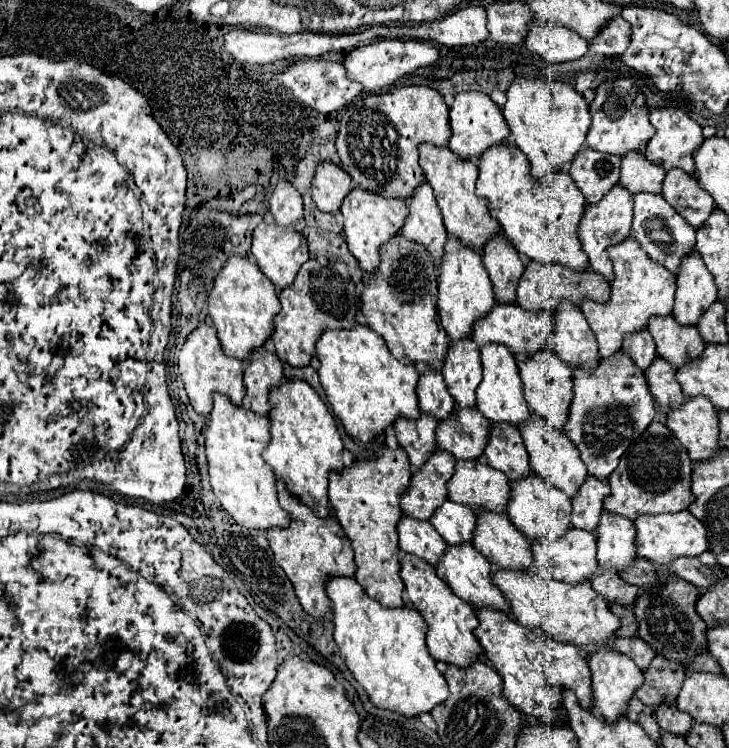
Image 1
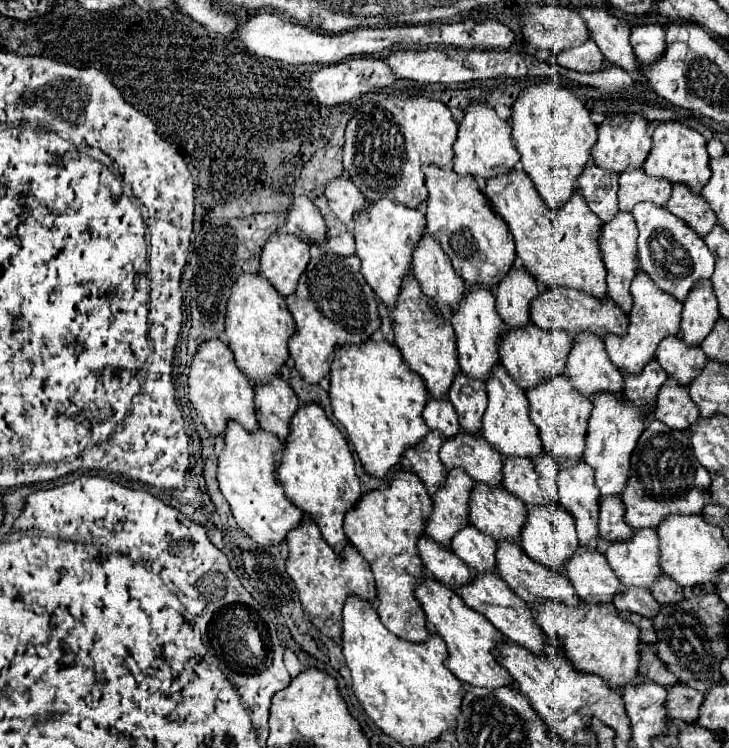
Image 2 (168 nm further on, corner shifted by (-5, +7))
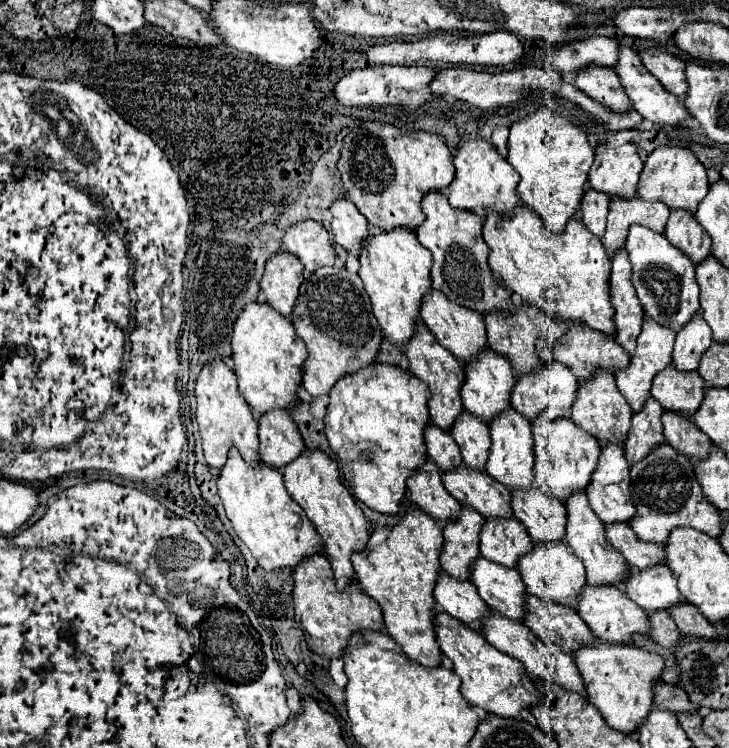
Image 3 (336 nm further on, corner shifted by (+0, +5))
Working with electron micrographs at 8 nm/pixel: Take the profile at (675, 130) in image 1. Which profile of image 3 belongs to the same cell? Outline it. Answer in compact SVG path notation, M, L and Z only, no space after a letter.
M657 146L645 162L645 168L639 178L637 194L643 200L661 200L669 208L683 208L689 212L697 210L697 204L707 196L709 180L705 166L689 148L681 146Z

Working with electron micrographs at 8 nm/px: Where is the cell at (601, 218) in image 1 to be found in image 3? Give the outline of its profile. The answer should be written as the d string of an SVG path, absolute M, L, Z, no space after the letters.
M625 248L615 252L615 258L611 258L609 300L615 310L615 338L631 356L635 352L635 338L641 332L643 308L631 284L631 262L627 260Z

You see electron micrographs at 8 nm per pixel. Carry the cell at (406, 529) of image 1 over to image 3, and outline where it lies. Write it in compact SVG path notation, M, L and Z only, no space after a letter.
M441 572L433 596L445 612L473 630L481 630L481 618L487 612L487 604L481 600L477 588L469 580L453 580L451 574Z

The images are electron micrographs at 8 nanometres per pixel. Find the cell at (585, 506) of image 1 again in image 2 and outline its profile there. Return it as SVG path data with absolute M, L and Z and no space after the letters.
M620 498L600 500L600 522L598 532L606 542L628 542L636 530L624 522L624 504Z

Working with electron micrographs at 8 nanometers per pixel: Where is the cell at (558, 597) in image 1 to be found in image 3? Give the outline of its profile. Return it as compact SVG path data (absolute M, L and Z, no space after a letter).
M599 638L593 644L579 646L573 658L583 676L589 702L603 712L607 724L621 732L635 732L651 710L653 682L661 678L663 658L633 644L607 644Z

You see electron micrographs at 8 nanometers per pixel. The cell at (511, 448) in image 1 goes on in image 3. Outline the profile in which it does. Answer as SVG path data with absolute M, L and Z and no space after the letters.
M527 488L527 492L511 492L511 508L515 518L525 524L529 536L535 542L557 542L565 536L565 508L555 506L553 498L539 488Z

